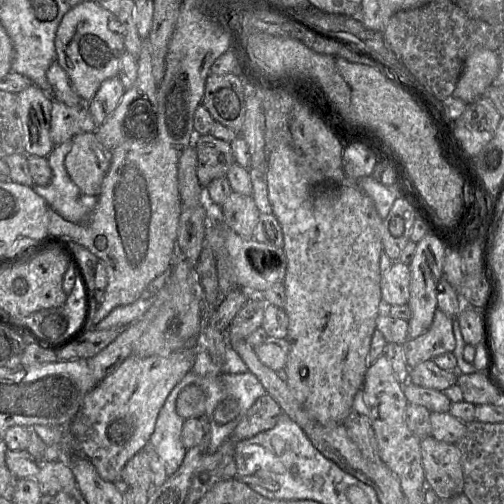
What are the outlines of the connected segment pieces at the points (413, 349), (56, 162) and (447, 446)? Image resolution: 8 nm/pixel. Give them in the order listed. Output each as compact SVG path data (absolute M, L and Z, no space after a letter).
M437 308L429 329L403 344L405 360L410 369L438 355L454 351L453 318L457 317L450 317Z
M72 140L55 145L47 157L52 172L50 182L47 185L34 184L31 187L65 220L79 224L88 220L97 203L97 196L84 194L70 179L64 160L71 147Z
M430 435L420 440L420 453L427 487L430 487L440 499L452 499L462 493L463 469L456 444L438 441Z

